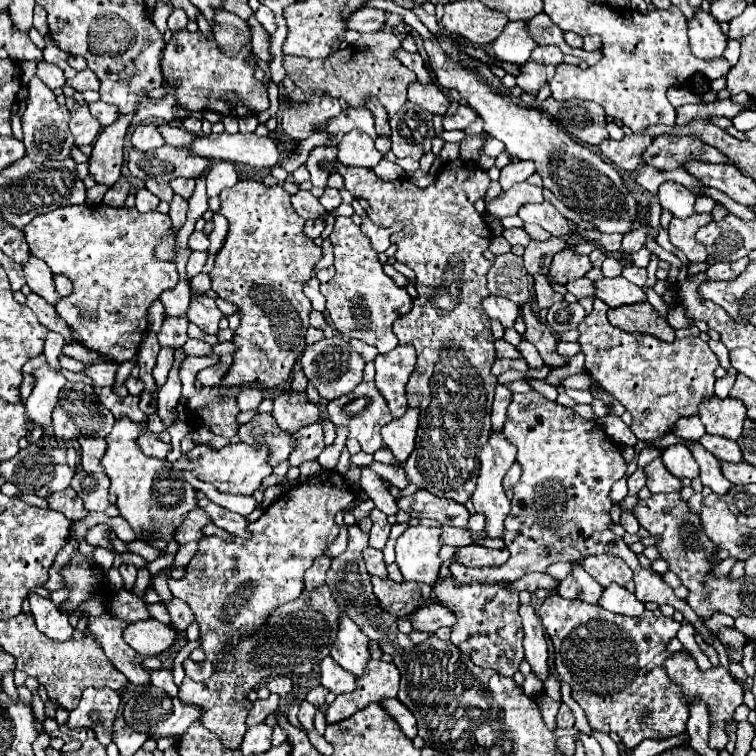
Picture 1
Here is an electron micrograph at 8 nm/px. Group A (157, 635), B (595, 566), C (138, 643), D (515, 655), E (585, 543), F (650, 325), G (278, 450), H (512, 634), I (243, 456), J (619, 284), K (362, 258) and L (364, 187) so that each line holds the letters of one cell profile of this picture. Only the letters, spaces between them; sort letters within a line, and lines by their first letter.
A C
B
D H
E
F
G
I
J
K
L

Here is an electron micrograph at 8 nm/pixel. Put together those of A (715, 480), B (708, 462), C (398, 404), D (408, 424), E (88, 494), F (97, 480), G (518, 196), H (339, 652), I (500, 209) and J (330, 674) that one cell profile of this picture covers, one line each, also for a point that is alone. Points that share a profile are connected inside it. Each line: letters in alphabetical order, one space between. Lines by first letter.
A B
C
D
E F
G I
H
J

